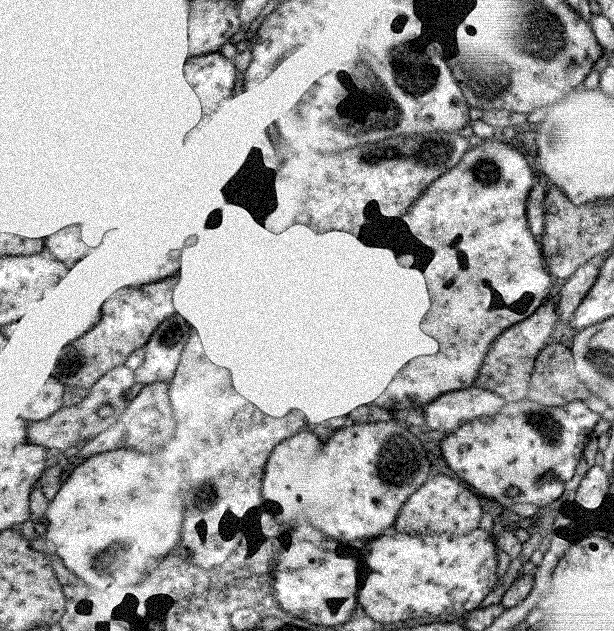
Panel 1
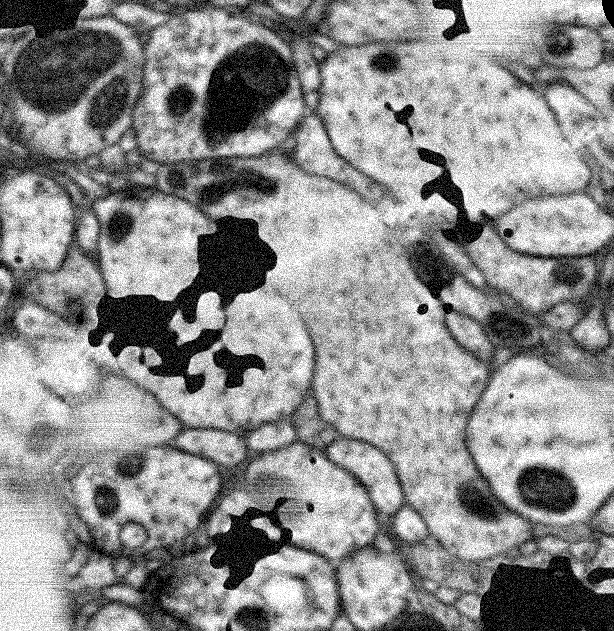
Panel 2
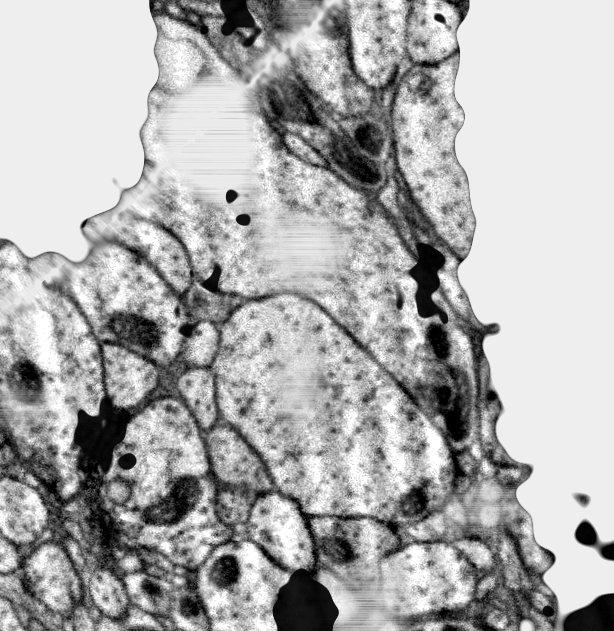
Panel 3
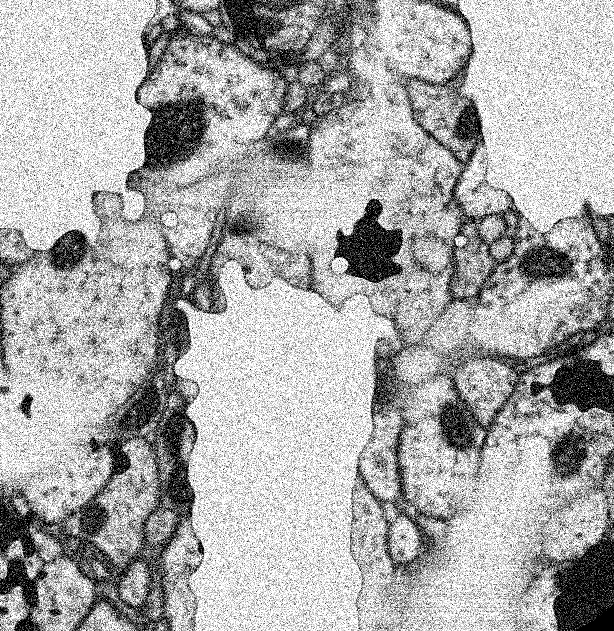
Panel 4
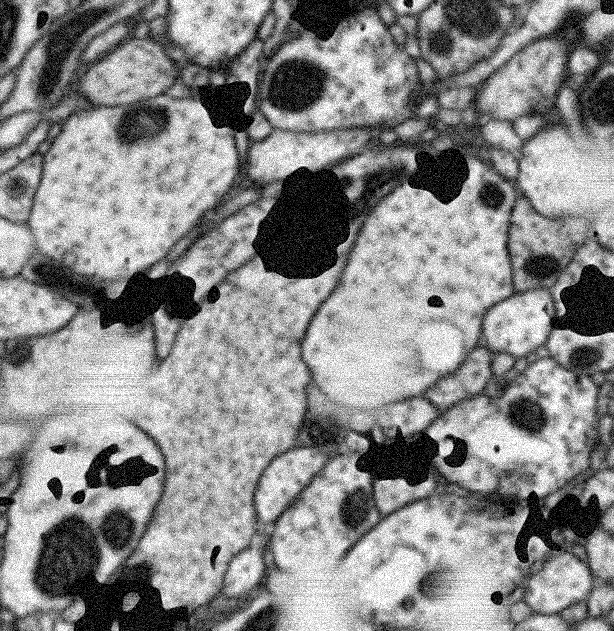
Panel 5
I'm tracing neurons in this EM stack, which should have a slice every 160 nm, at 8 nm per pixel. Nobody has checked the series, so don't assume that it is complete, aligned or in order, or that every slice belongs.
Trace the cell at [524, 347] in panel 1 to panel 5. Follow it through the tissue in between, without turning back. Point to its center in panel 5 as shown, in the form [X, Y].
[469, 379]

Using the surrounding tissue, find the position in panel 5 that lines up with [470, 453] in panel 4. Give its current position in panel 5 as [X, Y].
[354, 530]

